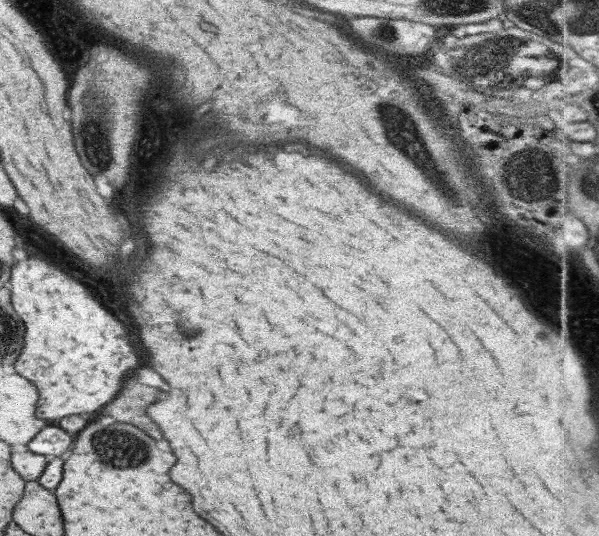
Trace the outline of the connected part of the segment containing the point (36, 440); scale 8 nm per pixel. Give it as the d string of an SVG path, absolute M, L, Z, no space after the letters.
M46 425L28 444L30 452L48 458L60 457L72 444L72 434L58 426Z

